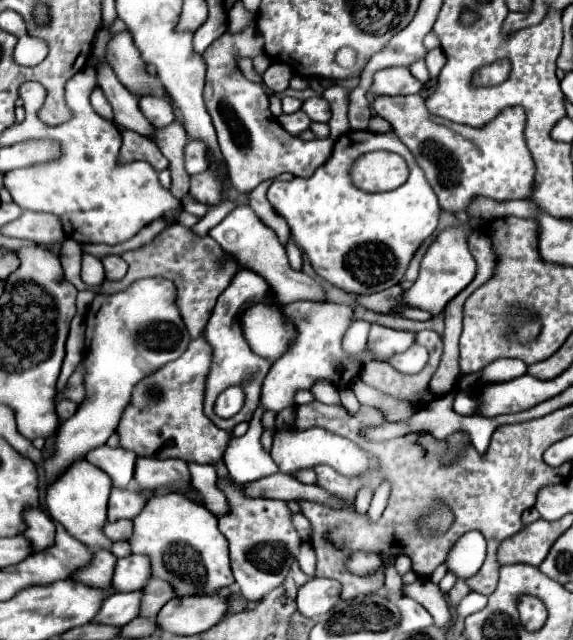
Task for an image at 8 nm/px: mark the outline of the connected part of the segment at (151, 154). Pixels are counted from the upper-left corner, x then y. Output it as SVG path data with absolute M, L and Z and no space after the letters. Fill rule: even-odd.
M131 130L123 132L123 146L121 146L119 158L141 158L141 160L149 162L155 170L163 170L169 166L169 162L161 154L161 150L151 140L147 140L145 136L139 136L137 132L131 132Z

